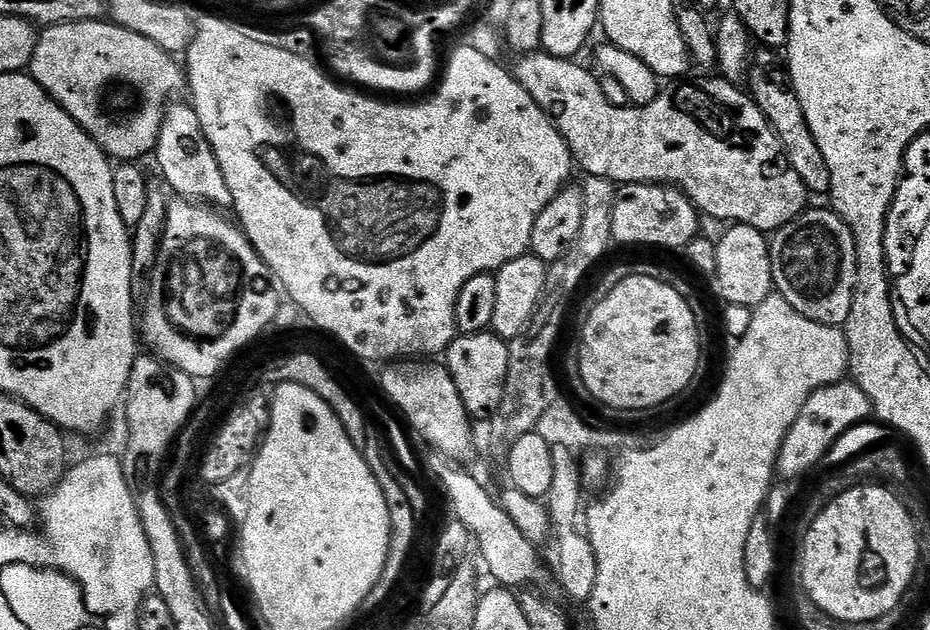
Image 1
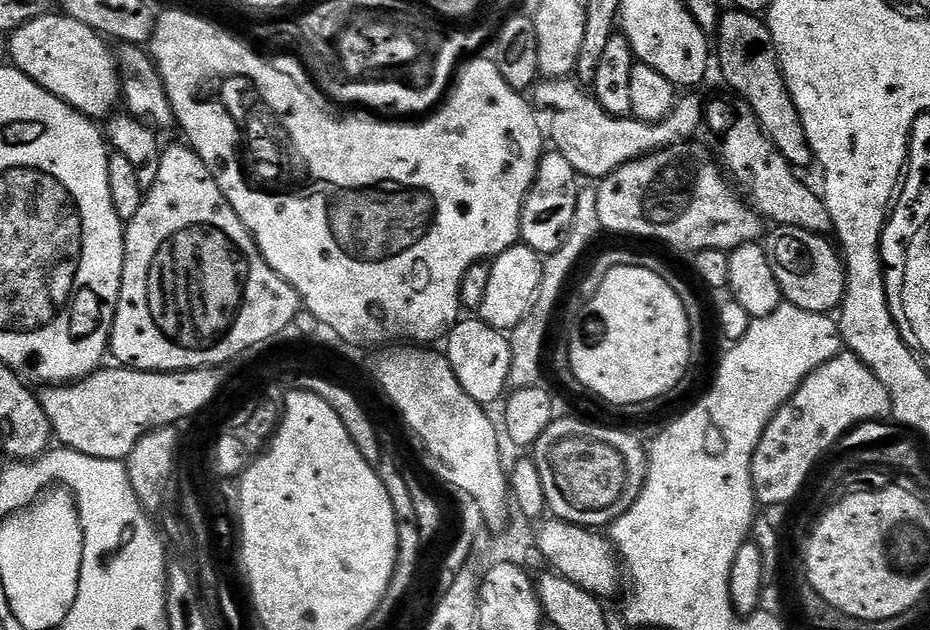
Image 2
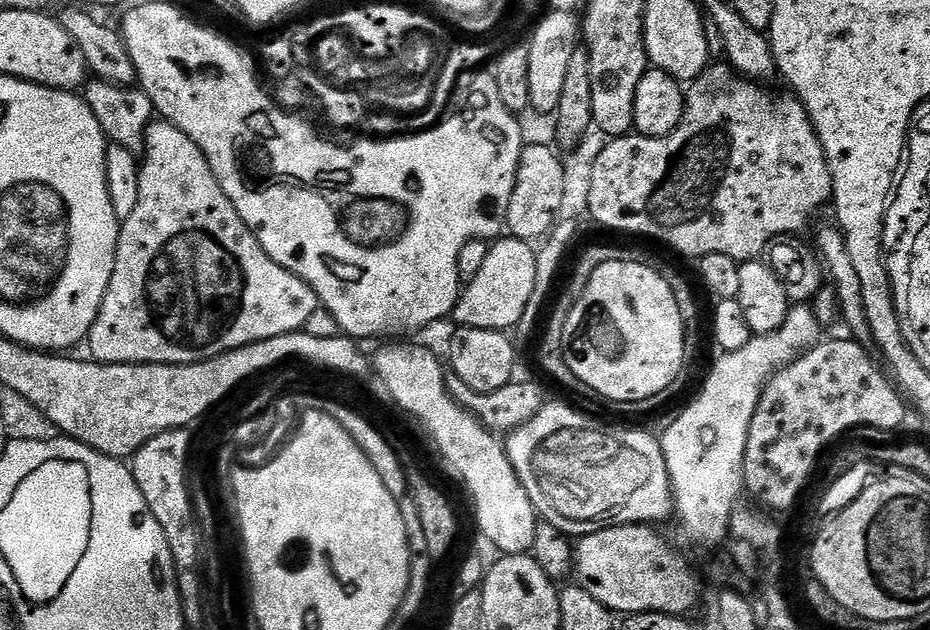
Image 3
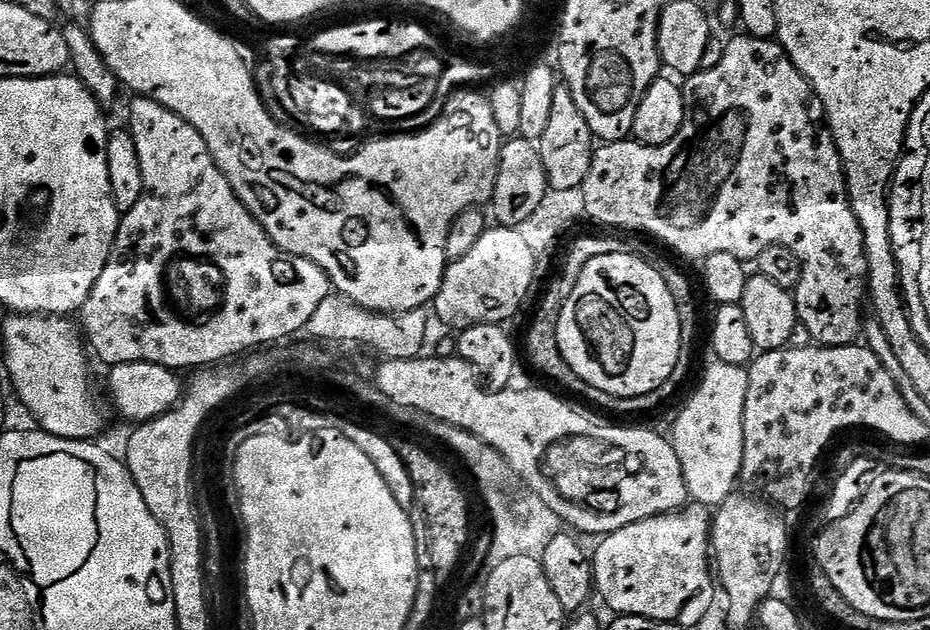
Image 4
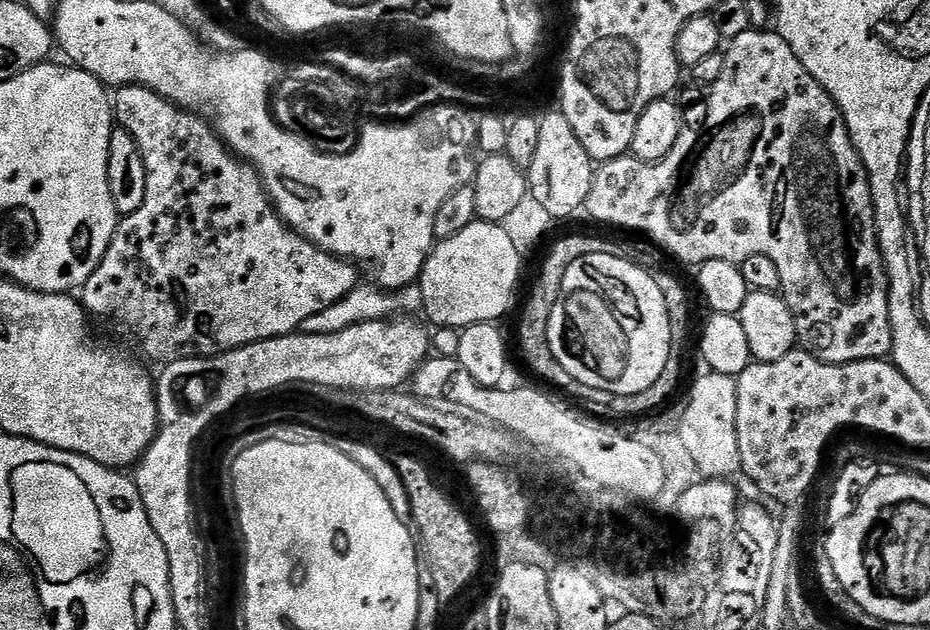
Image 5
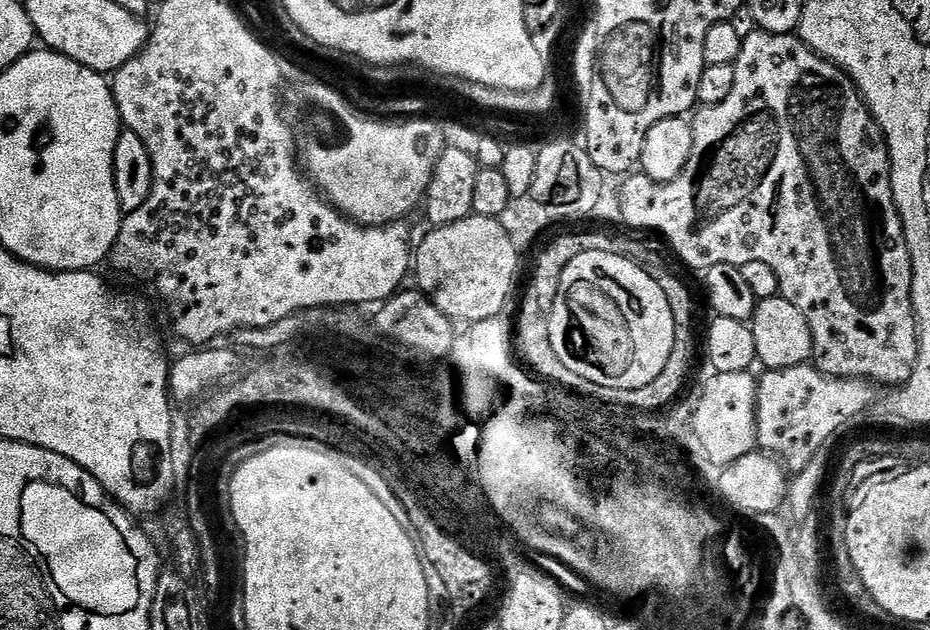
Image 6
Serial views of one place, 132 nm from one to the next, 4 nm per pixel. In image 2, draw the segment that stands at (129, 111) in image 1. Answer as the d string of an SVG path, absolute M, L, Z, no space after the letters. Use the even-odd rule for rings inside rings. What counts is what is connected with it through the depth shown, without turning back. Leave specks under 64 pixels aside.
M63 14L39 16L26 22L8 36L8 55L17 70L29 76L38 86L42 86L59 100L64 100L74 110L93 118L111 117L117 111L116 103L119 105L122 100L116 57L113 49L111 47L108 49L107 46L109 47L105 37L99 32L90 30L90 26L82 26L82 22Z

